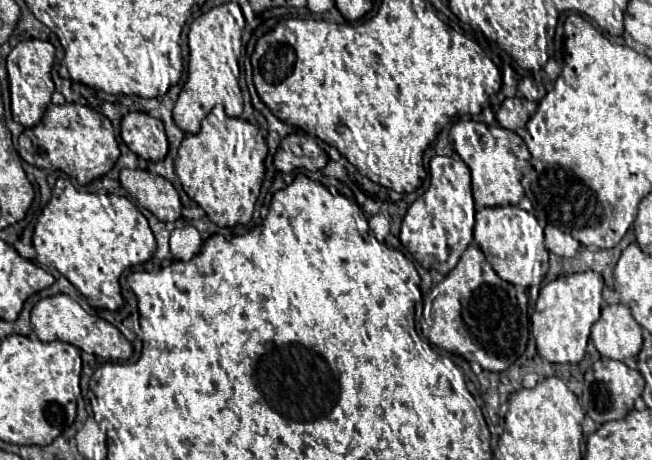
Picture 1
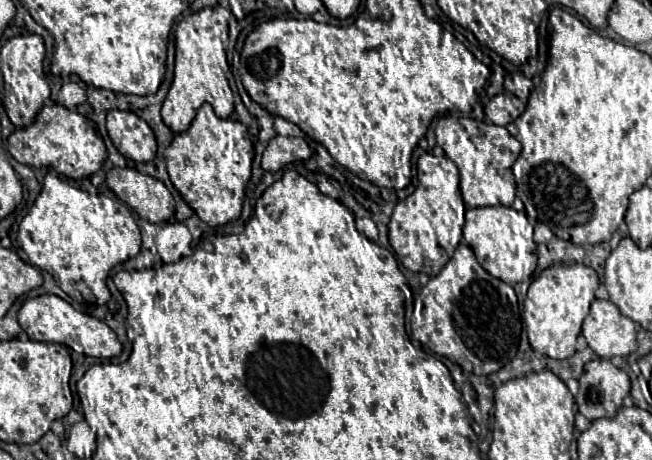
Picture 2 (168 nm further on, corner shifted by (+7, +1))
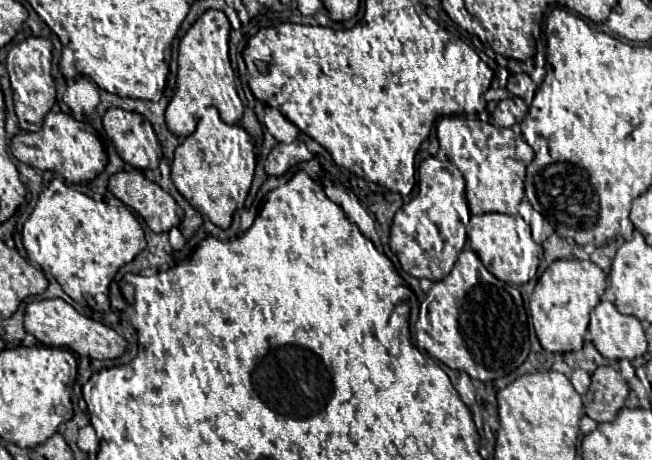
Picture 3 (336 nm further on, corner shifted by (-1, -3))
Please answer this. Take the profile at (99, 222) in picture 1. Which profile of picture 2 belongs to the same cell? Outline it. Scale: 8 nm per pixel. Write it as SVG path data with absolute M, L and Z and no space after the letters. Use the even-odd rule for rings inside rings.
M50 172L35 204L19 224L17 242L27 252L29 264L47 270L69 298L101 306L111 298L105 284L111 268L139 254L141 234L127 204L73 188Z

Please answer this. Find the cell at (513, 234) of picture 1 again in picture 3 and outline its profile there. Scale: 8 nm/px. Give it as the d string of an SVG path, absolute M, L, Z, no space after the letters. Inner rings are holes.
M479 214L471 216L467 232L471 230L471 248L479 254L481 262L495 274L495 278L507 284L525 284L535 278L539 262L543 258L543 248L533 240L531 226L521 216L509 214Z

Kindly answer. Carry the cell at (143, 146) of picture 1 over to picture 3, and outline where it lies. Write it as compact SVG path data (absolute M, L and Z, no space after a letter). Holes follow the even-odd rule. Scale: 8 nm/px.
M109 108L103 116L103 128L117 154L127 164L139 170L155 170L159 166L161 144L145 116L121 108Z

